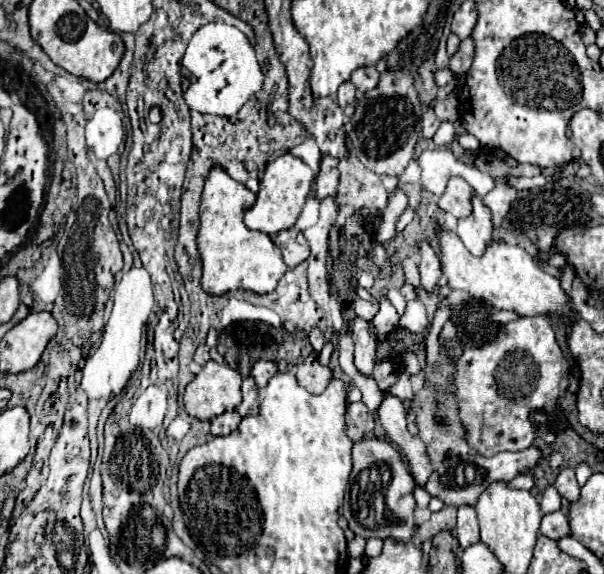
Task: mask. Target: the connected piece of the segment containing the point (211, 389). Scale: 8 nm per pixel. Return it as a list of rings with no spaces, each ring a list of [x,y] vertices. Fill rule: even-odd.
[[[208,361],[186,387],[184,405],[188,415],[204,421],[234,411],[242,401],[240,383],[242,377],[236,369],[226,363]]]

